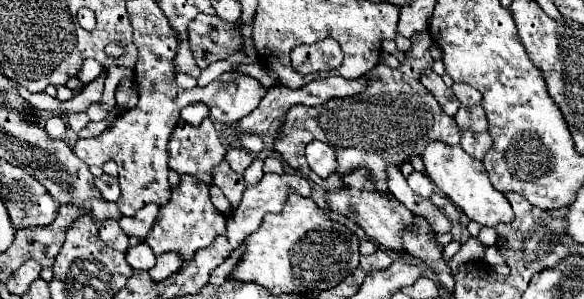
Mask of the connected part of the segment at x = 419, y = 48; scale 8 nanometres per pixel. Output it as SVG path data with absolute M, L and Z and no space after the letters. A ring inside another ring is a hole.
M427 31L415 33L411 41L413 47L401 63L401 67L391 69L381 63L375 65L371 71L365 73L365 91L357 93L355 97L331 99L315 107L293 105L285 117L285 131L275 141L273 149L279 151L293 169L297 169L303 177L311 179L325 191L345 189L345 175L349 175L355 169L367 169L375 191L391 195L387 189L387 165L403 165L411 161L411 157L421 155L427 143L431 141L459 143L461 131L457 129L455 119L443 113L435 97L431 97L431 93L421 83L421 73L433 67L433 57L429 55L431 35ZM313 139L325 141L335 149L339 167L327 179L321 179L307 165L305 147Z

